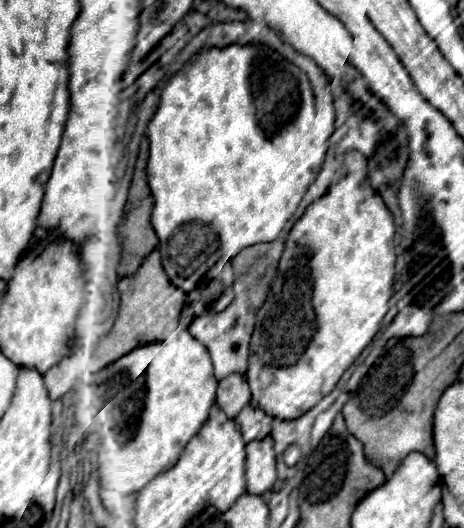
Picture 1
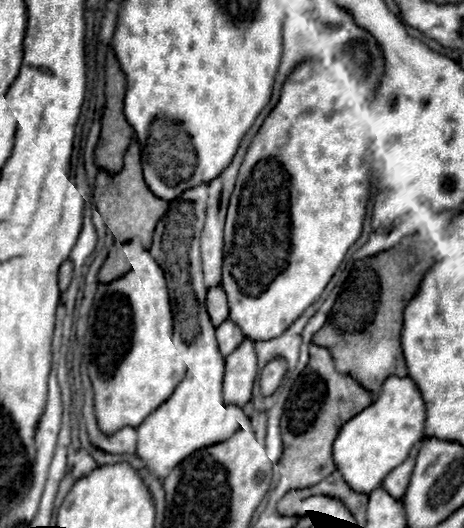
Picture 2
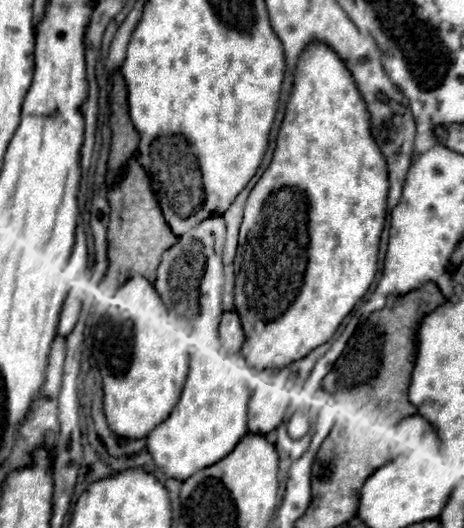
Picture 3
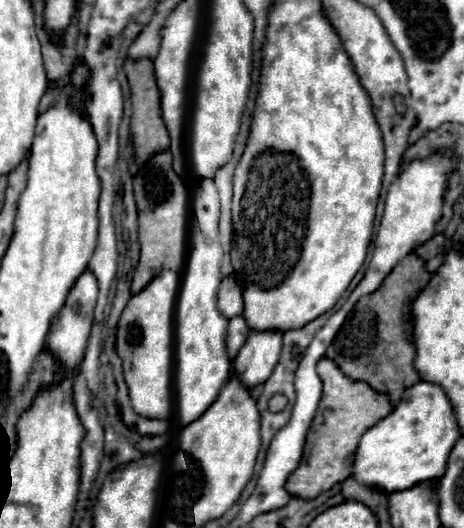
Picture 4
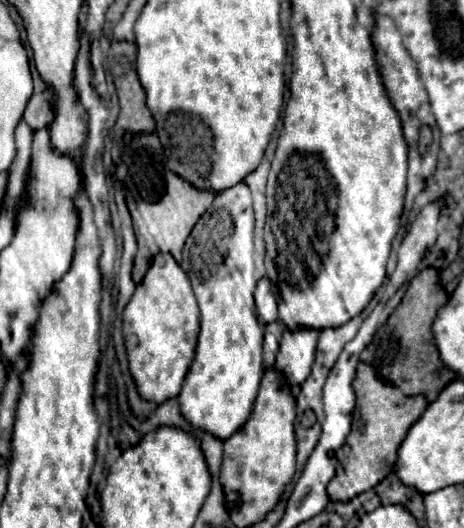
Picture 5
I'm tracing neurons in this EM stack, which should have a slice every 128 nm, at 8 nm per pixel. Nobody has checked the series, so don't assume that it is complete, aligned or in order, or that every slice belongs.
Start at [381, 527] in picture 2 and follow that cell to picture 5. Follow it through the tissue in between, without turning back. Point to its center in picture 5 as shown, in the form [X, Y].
[451, 513]

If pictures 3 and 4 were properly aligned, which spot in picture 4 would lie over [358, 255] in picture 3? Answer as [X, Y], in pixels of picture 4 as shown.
[355, 234]

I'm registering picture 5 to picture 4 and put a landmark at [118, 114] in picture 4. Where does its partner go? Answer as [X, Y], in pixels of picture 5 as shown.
[108, 115]

